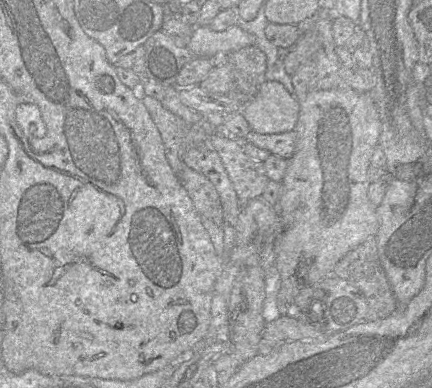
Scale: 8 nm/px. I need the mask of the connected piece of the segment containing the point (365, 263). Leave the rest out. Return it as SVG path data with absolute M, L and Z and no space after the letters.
M376 236L368 238L362 244L349 251L336 264L333 275L353 284L364 294L368 303L364 321L387 318L398 309L397 299L379 259Z

